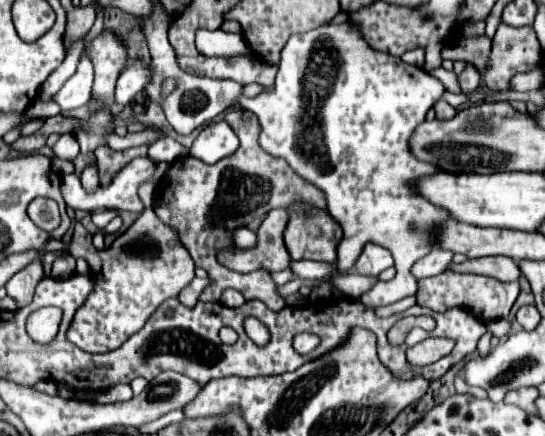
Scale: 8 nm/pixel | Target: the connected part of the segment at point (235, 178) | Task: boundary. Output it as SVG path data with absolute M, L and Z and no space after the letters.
M239 108L227 112L225 121L241 140L239 150L213 166L207 166L193 156L175 160L169 166L167 174L161 178L153 210L165 224L179 230L179 240L189 250L195 264L205 268L209 278L213 280L213 284L201 292L199 302L219 302L223 290L235 288L245 296L245 300L261 300L271 310L281 310L285 306L285 300L279 296L277 286L267 270L241 274L221 264L217 260L217 254L221 250L235 248L235 230L247 226L259 214L267 214L277 206L287 208L295 200L325 208L327 200L323 198L323 192L319 192L319 188L299 178L299 174L295 174L283 158L275 158L259 146L261 126L255 114Z

